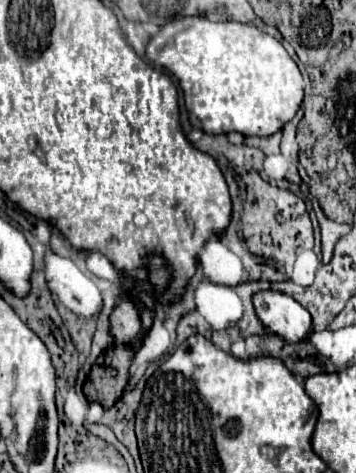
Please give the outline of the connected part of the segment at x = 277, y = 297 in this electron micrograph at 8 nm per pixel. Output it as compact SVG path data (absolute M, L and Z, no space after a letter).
M260 291L254 295L254 307L264 327L288 343L304 341L312 333L310 313L290 295Z

